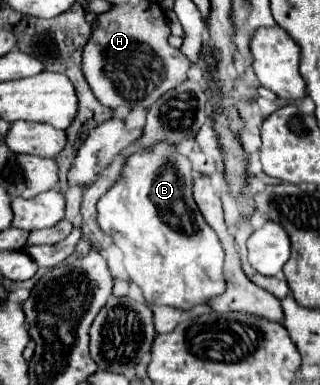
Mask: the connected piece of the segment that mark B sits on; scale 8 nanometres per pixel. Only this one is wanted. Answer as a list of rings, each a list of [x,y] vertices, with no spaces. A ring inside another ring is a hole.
[[[160,143],[146,151],[136,151],[134,155],[130,155],[122,179],[98,201],[98,223],[122,249],[124,267],[130,279],[142,289],[144,299],[150,307],[174,307],[190,311],[192,307],[202,305],[226,291],[226,281],[222,273],[222,243],[216,231],[208,227],[192,199],[190,161],[182,157],[176,147]]]

